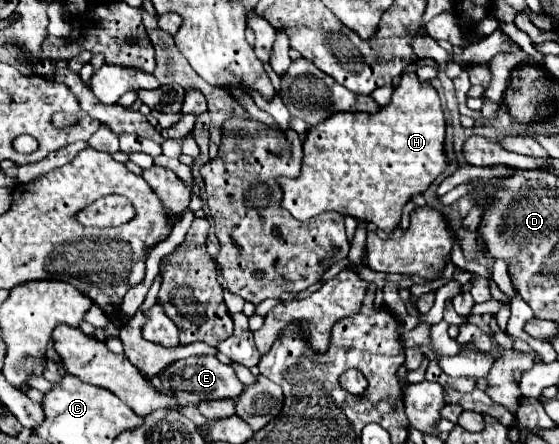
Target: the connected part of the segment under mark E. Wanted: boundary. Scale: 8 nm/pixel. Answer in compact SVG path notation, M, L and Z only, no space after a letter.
M199 355L199 357L179 359L179 361L171 363L169 367L165 367L165 371L161 371L159 381L161 381L163 391L173 393L175 399L181 405L201 403L203 399L223 399L223 397L233 397L235 399L239 393L243 393L243 387L245 387L237 379L231 365L221 363L215 355Z

